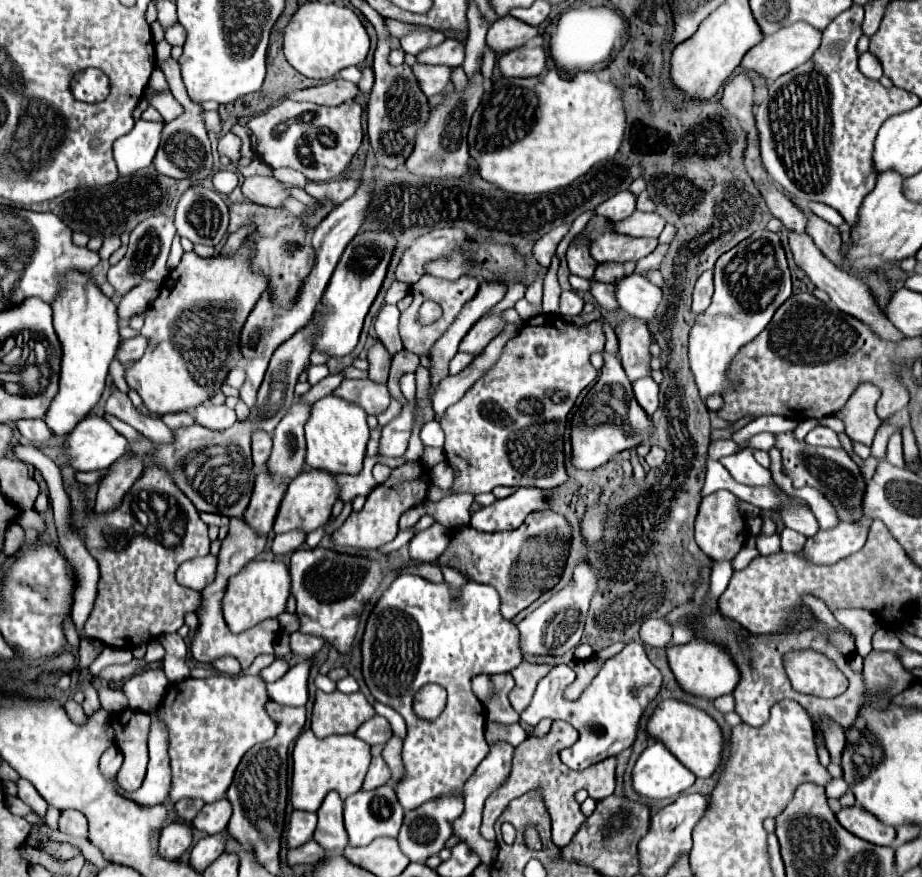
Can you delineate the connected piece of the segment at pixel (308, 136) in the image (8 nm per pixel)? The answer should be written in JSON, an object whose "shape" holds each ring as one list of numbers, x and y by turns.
{"shape":[[283,100,267,112,249,120,257,138,257,156,271,168,295,168,313,182,335,180,349,166,361,146,361,104,345,102,339,106,319,106,313,102]]}

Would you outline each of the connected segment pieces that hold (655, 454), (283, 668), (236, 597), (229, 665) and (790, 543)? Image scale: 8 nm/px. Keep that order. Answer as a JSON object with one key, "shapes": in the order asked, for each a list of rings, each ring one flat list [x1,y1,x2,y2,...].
{"shapes":[[[651,446,651,452,645,456,645,460,647,460,647,464,649,464,651,468,657,468,657,466,661,466,663,460,665,460,665,450,659,448,659,446]],[[275,658,267,668,263,668,259,674,265,682,273,682,273,680,279,680,285,672,289,670,289,664,283,660,283,658]],[[253,560,245,564,245,568,239,574,229,578,225,594,221,598,221,612,229,630,233,634,239,634,267,618,283,614,287,608,289,586,291,586,291,576,281,560]],[[221,658,221,660,215,660,213,664,211,664,217,672,221,672,221,674,229,674,229,676,235,676,235,674,241,674,241,666,237,664,237,660,233,660,233,658]],[[784,528,781,532,781,549,785,552,799,552,803,549,807,538,800,533]]]}

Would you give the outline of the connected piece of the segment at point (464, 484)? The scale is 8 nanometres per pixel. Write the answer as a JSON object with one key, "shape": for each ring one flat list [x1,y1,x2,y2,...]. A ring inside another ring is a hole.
{"shape":[[539,314,539,316,535,316,535,318,531,318,531,320,525,322,521,327,519,336,505,346,505,352,503,352,501,360,481,380,477,380,477,384,473,384,473,388,469,388,465,392,465,396,457,404,449,406,447,412,445,412,445,416,443,416,443,420,441,420,441,428,445,432,445,454,447,454,449,464,457,472,455,484,451,486,453,492,455,494,461,494,461,492,481,494,481,492,491,492,495,486,555,488,555,486,563,484,567,480,567,474,565,474,565,458,563,458,563,430,565,430,565,420,567,420,567,414,571,412,571,408,573,408,579,392,597,378,597,370,591,366,589,356,593,352,601,352,603,346,605,346,605,332,603,332,603,322,601,320,595,320,595,322,587,324,585,328,579,328,579,326,575,326,571,322,565,322,557,314],[537,348,543,348,543,354,537,354]]}

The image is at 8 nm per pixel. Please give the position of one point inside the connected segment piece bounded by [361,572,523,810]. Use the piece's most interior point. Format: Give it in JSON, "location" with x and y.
{"location":[414,636]}

